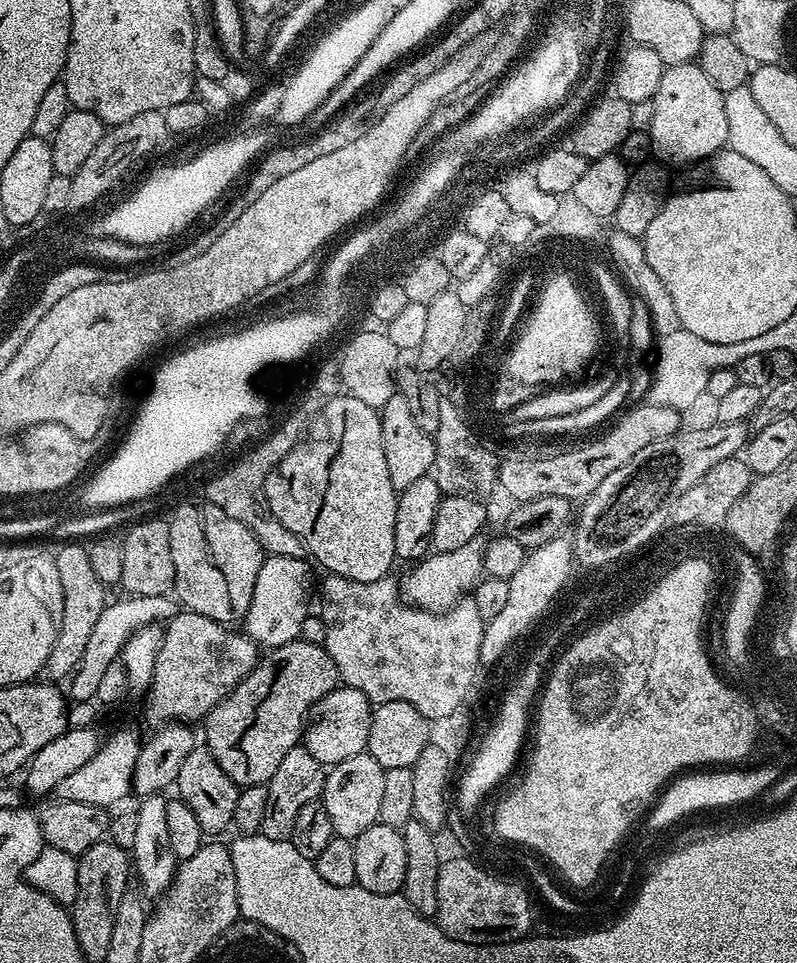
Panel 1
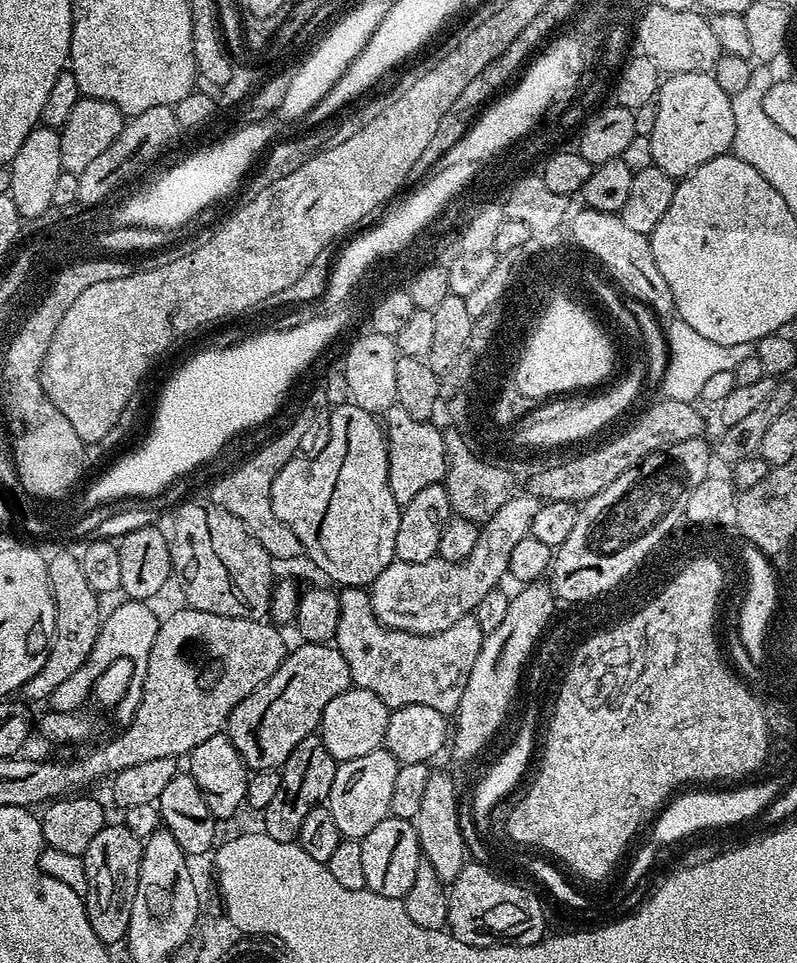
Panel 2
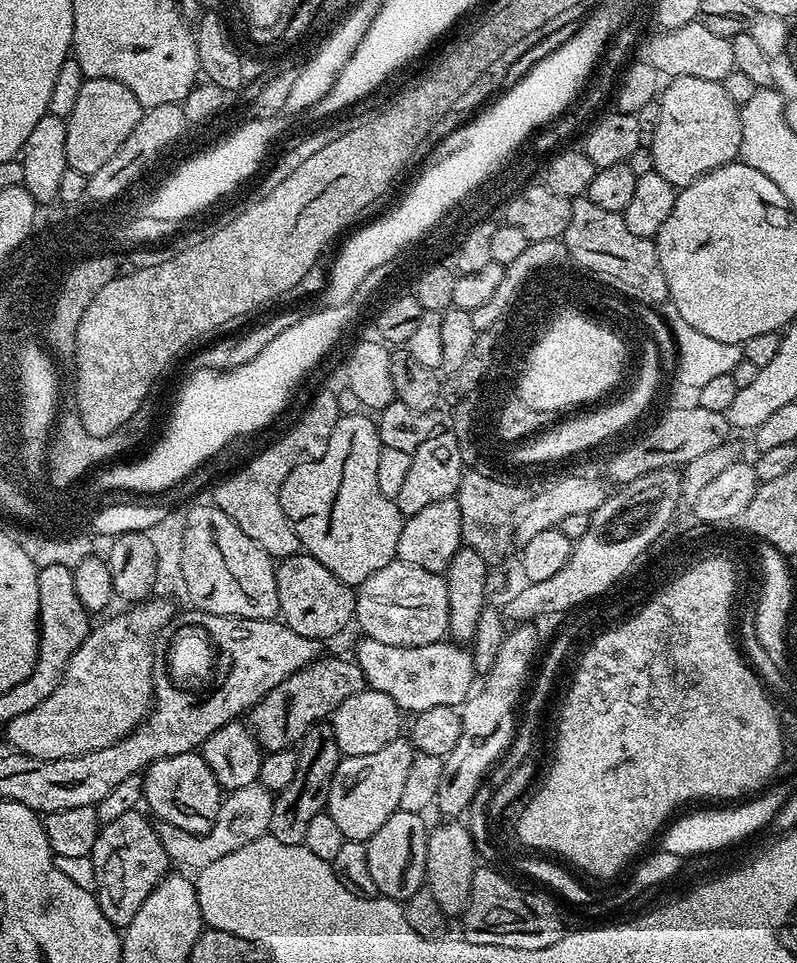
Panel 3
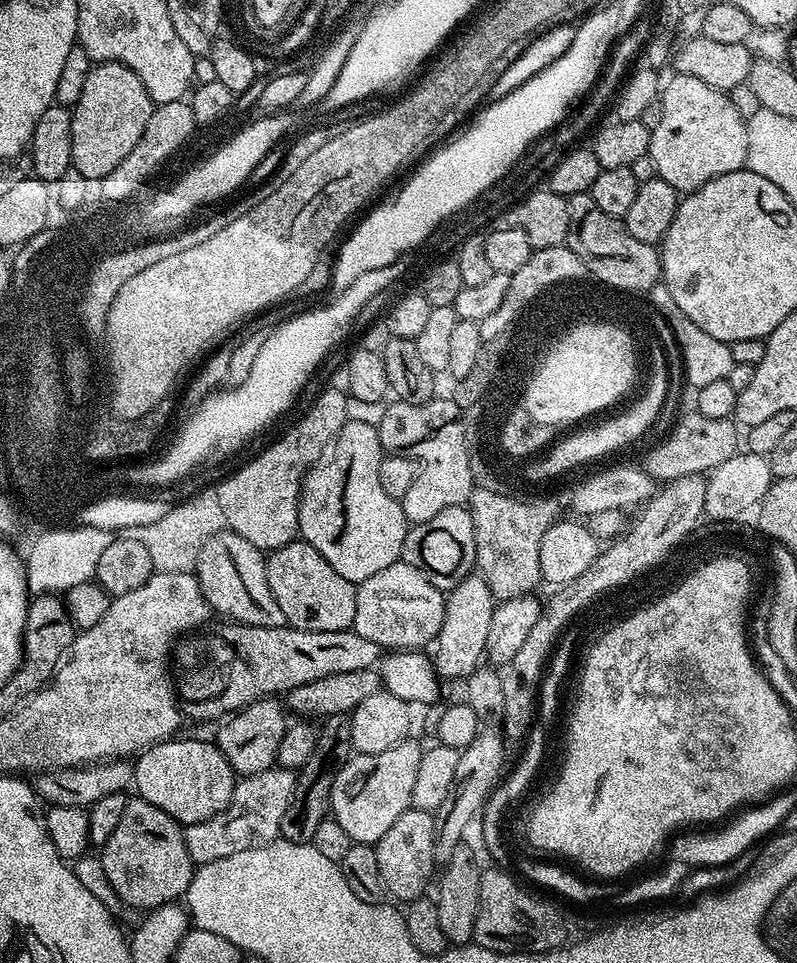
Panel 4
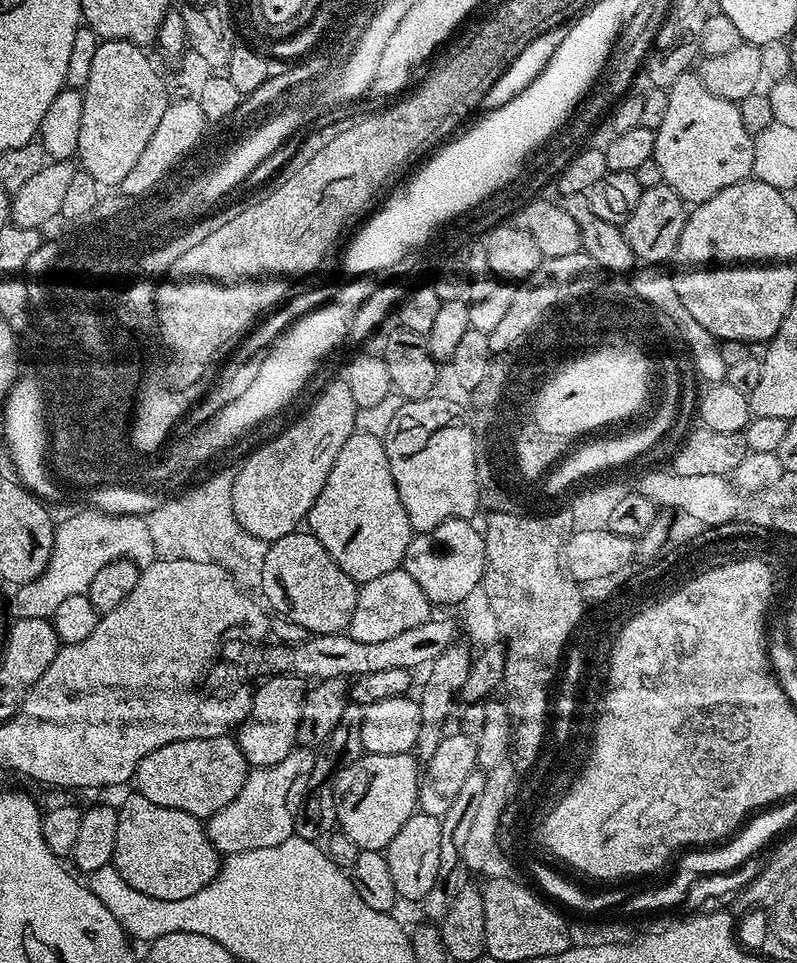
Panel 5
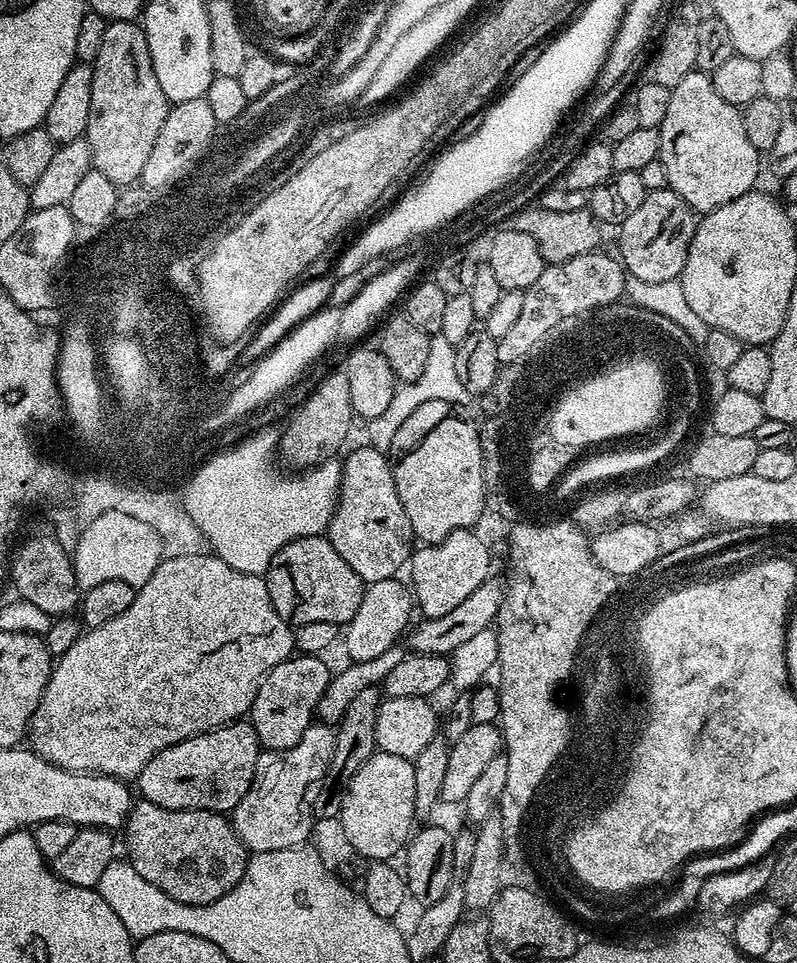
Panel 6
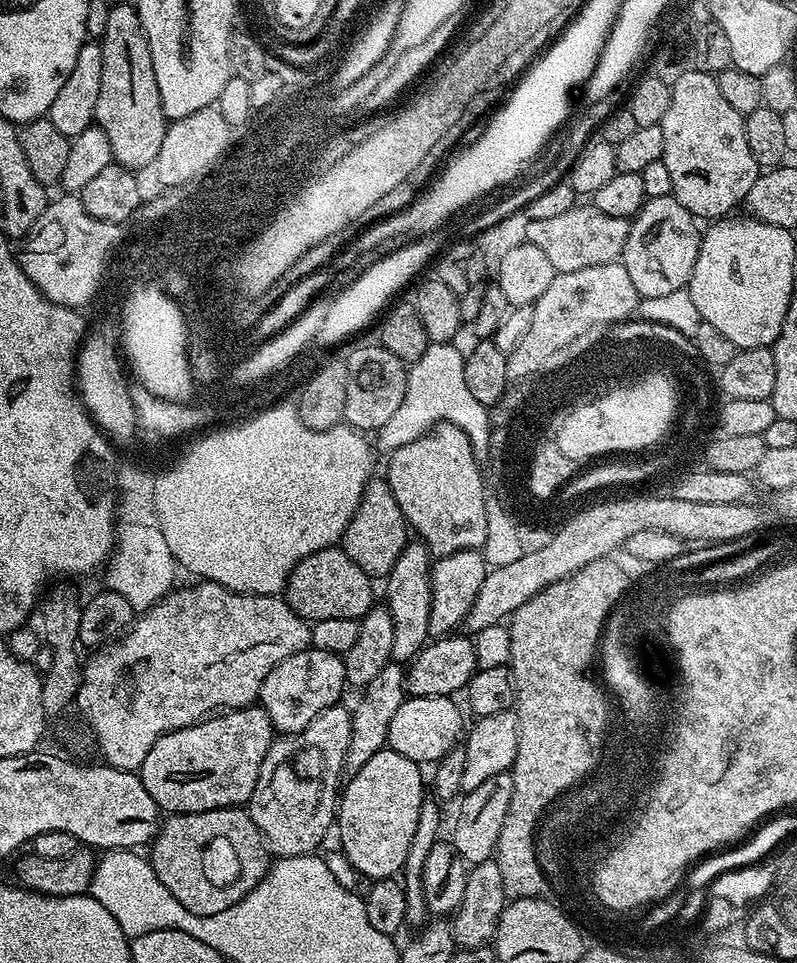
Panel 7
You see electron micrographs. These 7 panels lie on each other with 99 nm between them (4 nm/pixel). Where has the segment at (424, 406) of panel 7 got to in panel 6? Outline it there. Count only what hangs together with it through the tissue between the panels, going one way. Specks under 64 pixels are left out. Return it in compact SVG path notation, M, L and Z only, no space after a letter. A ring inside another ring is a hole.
M439 334L432 336L432 345L430 346L430 358L426 358L426 370L417 380L410 380L401 383L396 389L394 398L390 401L390 406L386 406L386 411L378 414L378 418L367 421L368 428L367 443L382 453L387 453L394 439L394 434L398 431L398 426L414 413L422 403L441 399L453 406L469 403L470 397L466 386L462 386L462 378L458 378L456 369L456 349L446 338Z

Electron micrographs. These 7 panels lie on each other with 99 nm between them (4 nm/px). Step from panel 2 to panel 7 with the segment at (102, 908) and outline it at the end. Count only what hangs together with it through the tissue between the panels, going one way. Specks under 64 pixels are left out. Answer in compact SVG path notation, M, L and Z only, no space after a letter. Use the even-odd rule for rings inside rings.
M240 806L169 815L153 838L150 851L150 863L154 874L158 874L158 882L162 882L162 886L166 886L166 890L186 906L186 910L203 916L230 910L234 902L242 902L242 898L262 882L270 867L270 849L264 833L254 826L250 814Z

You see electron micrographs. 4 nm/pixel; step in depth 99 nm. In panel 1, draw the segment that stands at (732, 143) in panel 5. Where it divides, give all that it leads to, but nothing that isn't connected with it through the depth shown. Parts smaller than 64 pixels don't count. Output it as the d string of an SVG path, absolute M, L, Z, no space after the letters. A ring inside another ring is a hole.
M699 63L667 65L651 100L654 102L652 147L661 161L669 160L672 164L688 164L691 160L704 162L727 145L724 93L706 78Z

